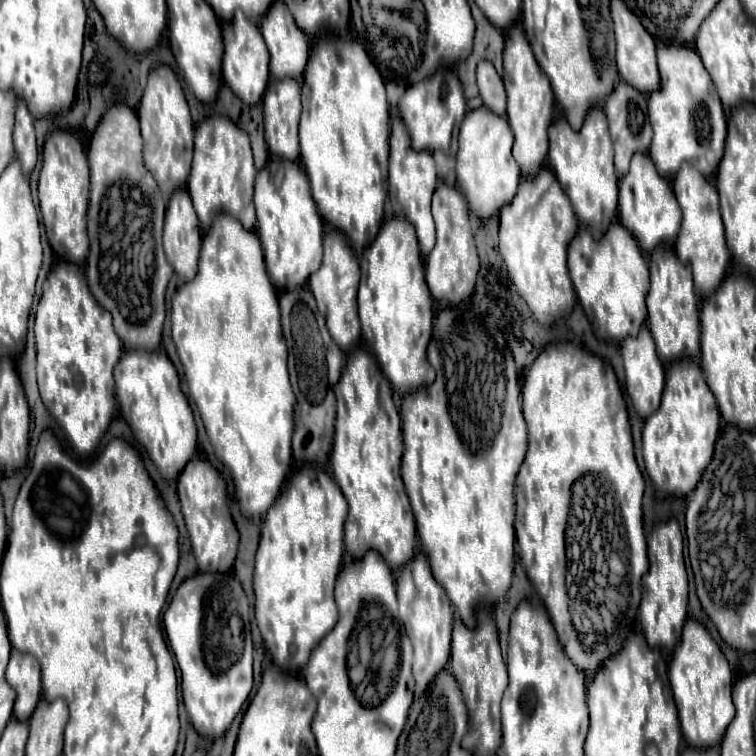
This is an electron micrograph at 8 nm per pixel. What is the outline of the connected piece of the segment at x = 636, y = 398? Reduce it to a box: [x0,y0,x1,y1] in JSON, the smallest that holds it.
[622,325,664,417]

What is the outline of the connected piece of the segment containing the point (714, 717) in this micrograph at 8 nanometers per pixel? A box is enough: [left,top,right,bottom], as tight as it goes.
[670,619,736,747]

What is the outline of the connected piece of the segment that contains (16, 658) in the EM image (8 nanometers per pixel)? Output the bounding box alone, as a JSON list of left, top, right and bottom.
[6,649,42,721]

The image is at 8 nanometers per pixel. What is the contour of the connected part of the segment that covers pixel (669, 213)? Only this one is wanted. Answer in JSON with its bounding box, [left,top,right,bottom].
[618,153,680,253]

